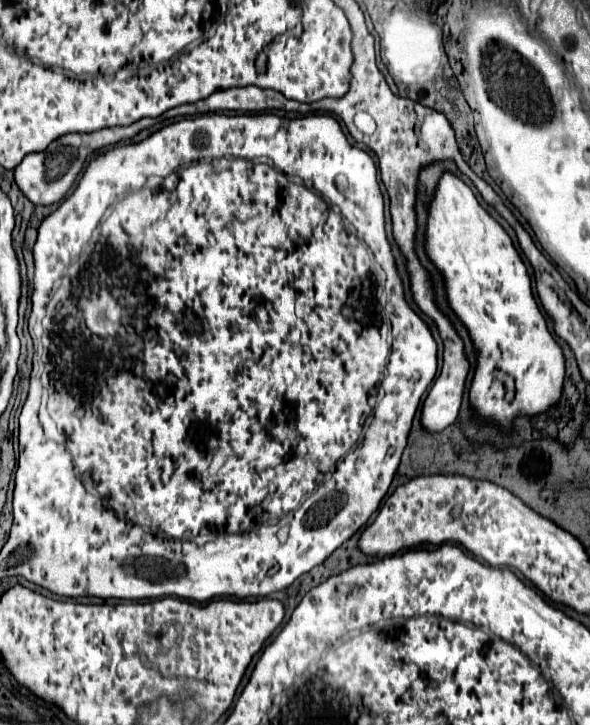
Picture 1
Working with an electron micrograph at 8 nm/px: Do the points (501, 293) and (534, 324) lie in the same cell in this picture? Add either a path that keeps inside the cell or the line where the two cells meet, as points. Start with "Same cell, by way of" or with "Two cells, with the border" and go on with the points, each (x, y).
Same cell, by way of (522, 299)

